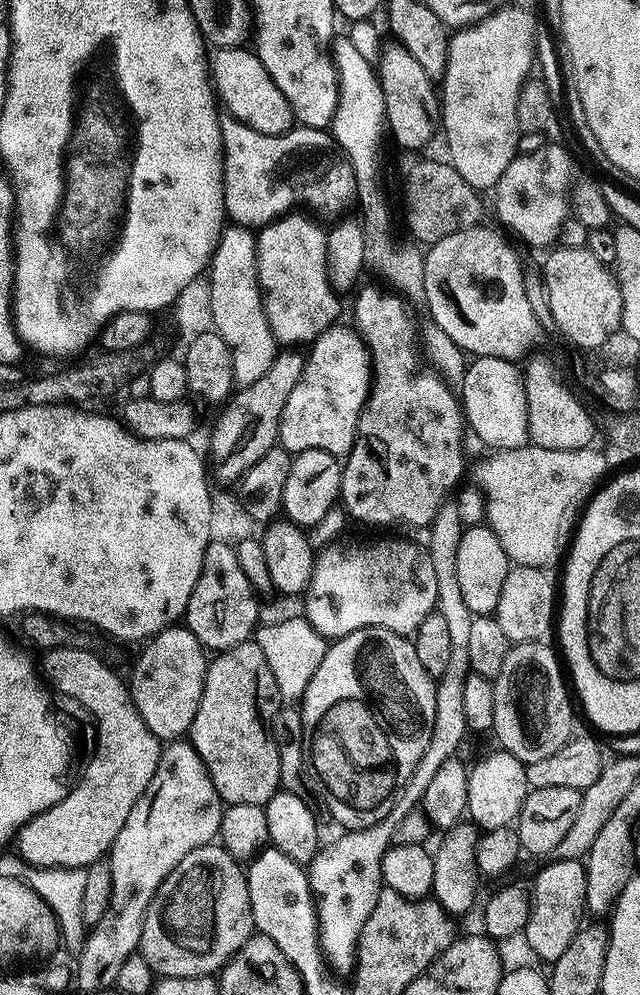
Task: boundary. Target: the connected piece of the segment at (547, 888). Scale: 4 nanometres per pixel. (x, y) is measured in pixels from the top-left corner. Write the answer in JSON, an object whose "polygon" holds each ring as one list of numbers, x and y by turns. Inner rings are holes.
{"polygon":[[557,859,542,869,536,878,536,893,531,893,533,903,528,925,524,927,522,940,540,960,555,962,566,954,566,946,574,942,574,934,582,926,586,916,586,890,588,874,580,860]]}

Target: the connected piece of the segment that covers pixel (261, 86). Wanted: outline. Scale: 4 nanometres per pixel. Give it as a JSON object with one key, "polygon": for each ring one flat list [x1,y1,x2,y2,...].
{"polygon":[[247,47,221,48,215,54,210,60,210,79,219,103,228,107,227,115,267,136,282,136,292,131,294,117,290,106,255,51]]}

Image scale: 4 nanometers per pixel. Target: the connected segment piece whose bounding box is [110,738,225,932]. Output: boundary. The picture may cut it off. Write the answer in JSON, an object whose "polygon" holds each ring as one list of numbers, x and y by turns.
{"polygon":[[184,738,171,741,161,751,158,770,154,770,150,786,146,786,142,798,134,802,126,826,118,830,118,838,114,838,110,849,112,888,116,892,116,900,110,900,110,904,120,908,120,916,116,916,112,924,116,924,120,932,132,928,136,916,144,916,140,904,152,901,158,886,190,850,198,850,217,839,224,809,194,745]]}

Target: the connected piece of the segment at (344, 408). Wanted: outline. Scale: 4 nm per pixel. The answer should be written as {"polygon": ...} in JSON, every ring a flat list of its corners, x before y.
{"polygon":[[333,324,307,349,302,376,298,386,290,390,280,419,278,444,287,452,295,454,317,448,344,458,356,442,374,371,363,336,355,327,343,328,342,324]]}

